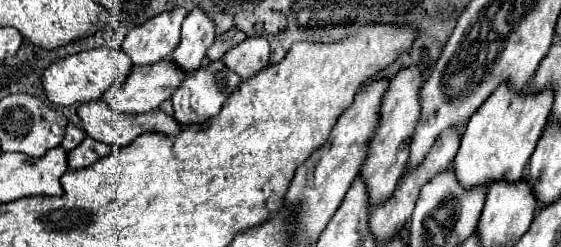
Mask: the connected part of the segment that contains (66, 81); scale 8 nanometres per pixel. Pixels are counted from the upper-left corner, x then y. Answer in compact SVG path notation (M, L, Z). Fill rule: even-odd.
M98 47L90 51L76 53L72 57L66 57L62 61L56 61L44 71L44 91L48 99L56 105L74 105L82 101L102 101L104 91L118 85L128 77L132 69L132 61L118 49L110 47Z

